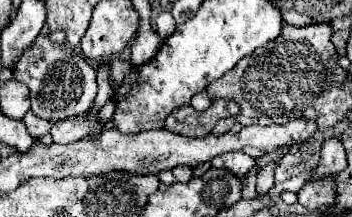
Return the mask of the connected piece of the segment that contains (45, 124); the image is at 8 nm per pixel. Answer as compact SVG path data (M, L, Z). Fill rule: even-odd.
M27 112L25 118L23 118L23 122L27 124L27 130L29 130L29 134L31 134L33 138L45 136L45 134L49 132L49 128L51 128L51 122L49 122L49 120L43 120L43 118L35 116L33 112Z

